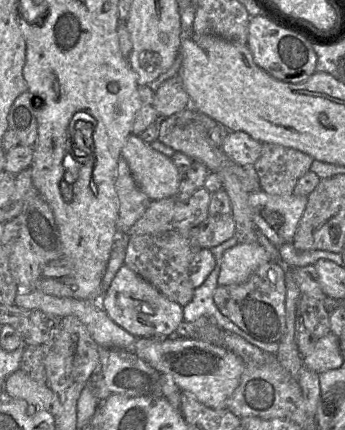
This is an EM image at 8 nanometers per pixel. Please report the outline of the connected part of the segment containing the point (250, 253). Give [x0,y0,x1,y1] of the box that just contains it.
[218,243,273,285]

